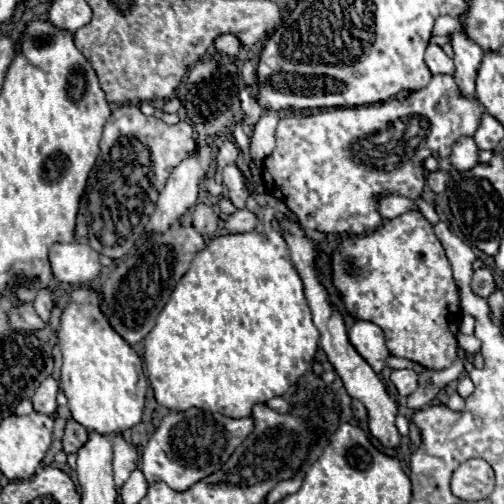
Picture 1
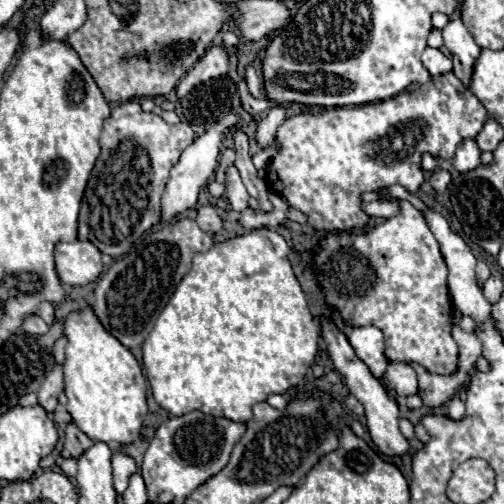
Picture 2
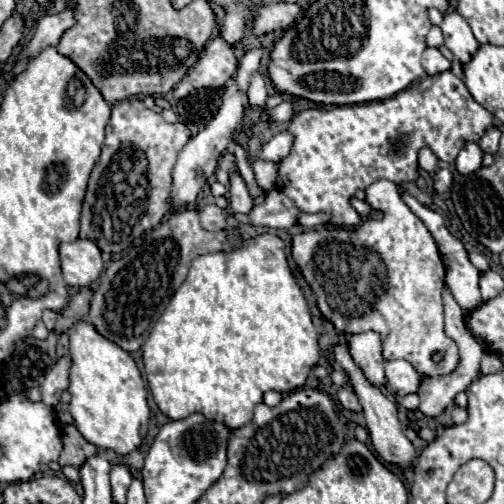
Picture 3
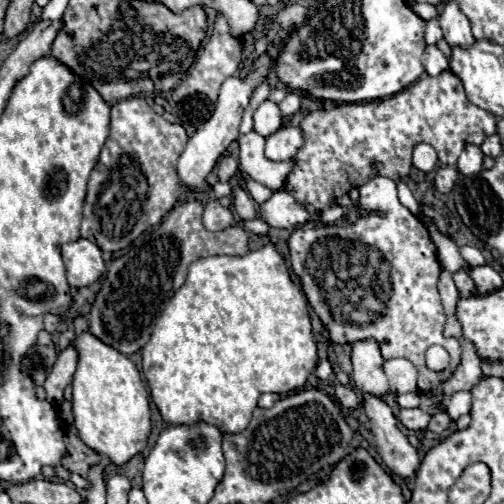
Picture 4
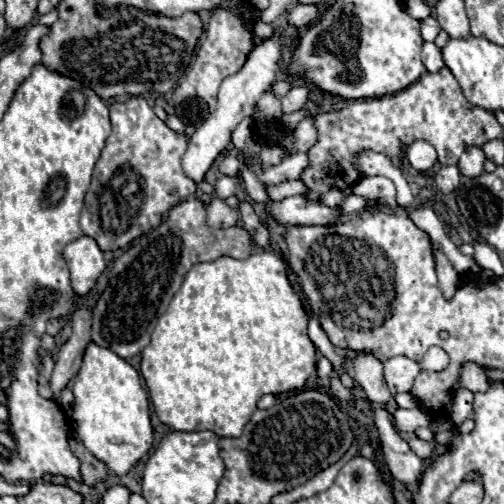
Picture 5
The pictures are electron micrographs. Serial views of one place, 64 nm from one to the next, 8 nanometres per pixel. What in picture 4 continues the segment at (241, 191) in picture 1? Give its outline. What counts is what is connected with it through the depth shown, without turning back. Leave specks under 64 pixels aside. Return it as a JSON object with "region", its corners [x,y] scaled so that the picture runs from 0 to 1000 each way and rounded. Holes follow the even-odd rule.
{"region":[[[480,373],[464,377],[464,417],[480,437],[504,437],[508,433],[508,401]]]}

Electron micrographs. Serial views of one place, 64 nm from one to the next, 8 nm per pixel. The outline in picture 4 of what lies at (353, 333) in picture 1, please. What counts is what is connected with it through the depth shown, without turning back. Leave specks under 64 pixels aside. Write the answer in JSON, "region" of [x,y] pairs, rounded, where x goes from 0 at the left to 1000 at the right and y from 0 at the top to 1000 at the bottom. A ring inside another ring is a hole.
{"region":[[[722,675],[698,683],[698,726],[702,726],[702,762],[722,782],[758,790],[770,782],[770,754],[758,734],[758,706],[742,675]]]}

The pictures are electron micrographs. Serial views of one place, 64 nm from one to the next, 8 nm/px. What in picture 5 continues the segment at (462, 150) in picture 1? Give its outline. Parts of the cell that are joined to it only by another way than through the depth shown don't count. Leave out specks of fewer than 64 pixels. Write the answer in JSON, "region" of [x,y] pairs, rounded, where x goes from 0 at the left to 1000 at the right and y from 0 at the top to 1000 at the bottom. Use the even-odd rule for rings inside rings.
{"region":[[[925,294],[921,310],[913,310],[909,333],[925,353],[944,353],[960,341],[960,333],[956,333],[960,321],[964,321],[964,310],[960,310],[956,294]]]}

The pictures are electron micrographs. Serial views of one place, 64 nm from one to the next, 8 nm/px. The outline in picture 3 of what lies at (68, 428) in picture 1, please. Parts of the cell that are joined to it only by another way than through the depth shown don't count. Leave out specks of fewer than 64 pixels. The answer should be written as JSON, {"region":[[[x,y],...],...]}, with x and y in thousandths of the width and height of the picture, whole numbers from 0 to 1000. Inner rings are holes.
{"region":[[[143,841],[125,851],[123,877],[125,893],[119,901],[119,913],[115,913],[119,925],[159,929],[179,905],[187,905],[194,897],[194,889],[175,881]]]}

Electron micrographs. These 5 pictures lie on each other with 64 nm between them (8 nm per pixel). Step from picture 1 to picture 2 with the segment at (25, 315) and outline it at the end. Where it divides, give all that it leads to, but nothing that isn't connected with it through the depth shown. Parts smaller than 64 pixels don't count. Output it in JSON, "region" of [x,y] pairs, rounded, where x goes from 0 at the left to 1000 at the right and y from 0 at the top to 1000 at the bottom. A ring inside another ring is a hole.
{"region":[[[60,627],[48,635],[48,655],[56,663],[71,663],[71,667],[83,667],[95,659],[95,647],[87,643],[87,635],[79,627]]]}

